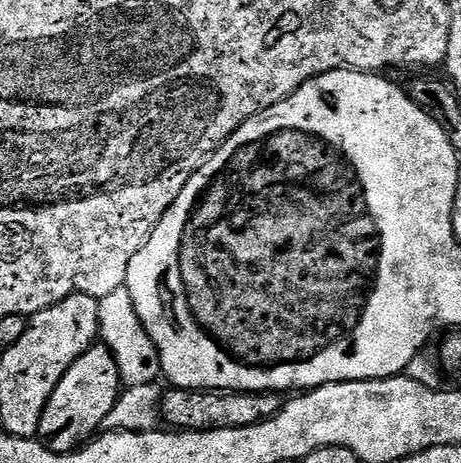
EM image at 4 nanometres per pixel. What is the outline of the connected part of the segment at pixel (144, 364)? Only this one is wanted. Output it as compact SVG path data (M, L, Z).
M126 286L113 289L109 297L99 300L99 339L102 346L113 353L119 370L119 381L124 388L160 382L163 366L157 353L157 345L153 345L153 337L149 337L141 317L137 317L133 297Z

